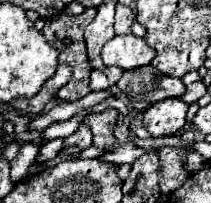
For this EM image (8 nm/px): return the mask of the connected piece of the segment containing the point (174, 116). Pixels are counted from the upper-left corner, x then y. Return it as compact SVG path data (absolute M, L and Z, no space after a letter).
M166 98L144 110L142 124L152 136L172 136L184 128L186 112L188 104L182 98Z

